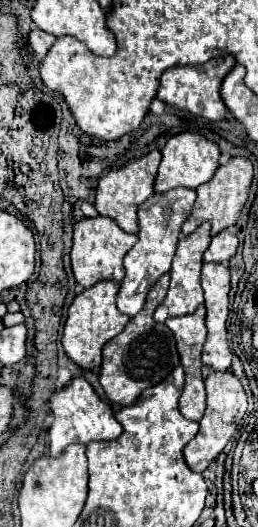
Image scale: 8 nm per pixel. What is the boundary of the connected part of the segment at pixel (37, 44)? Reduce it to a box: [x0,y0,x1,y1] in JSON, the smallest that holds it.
[30,28,56,58]

